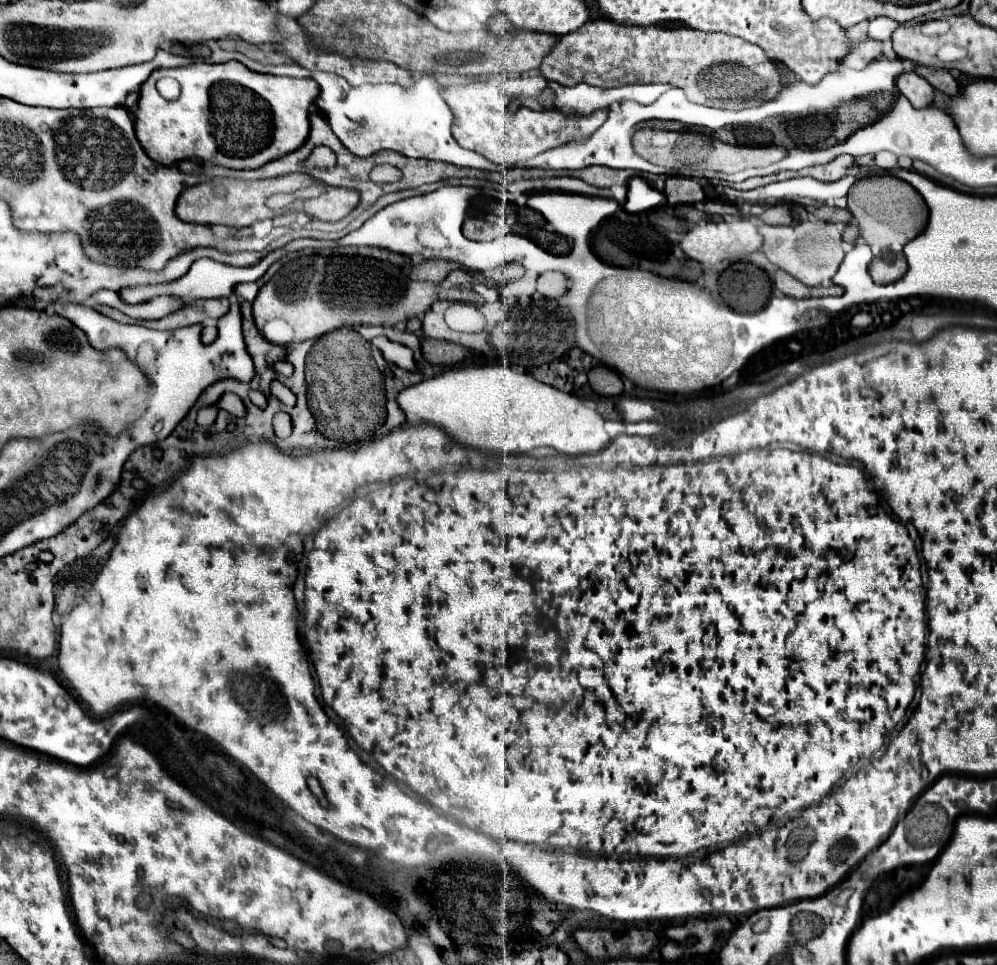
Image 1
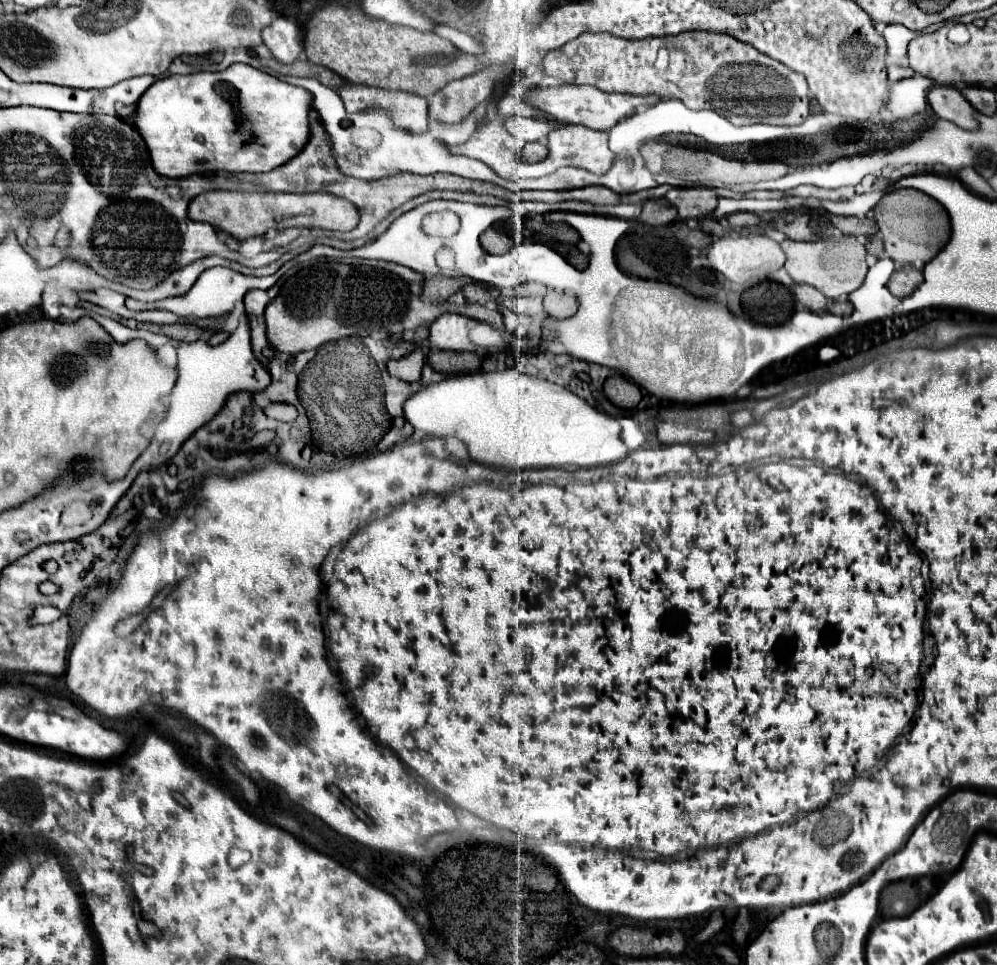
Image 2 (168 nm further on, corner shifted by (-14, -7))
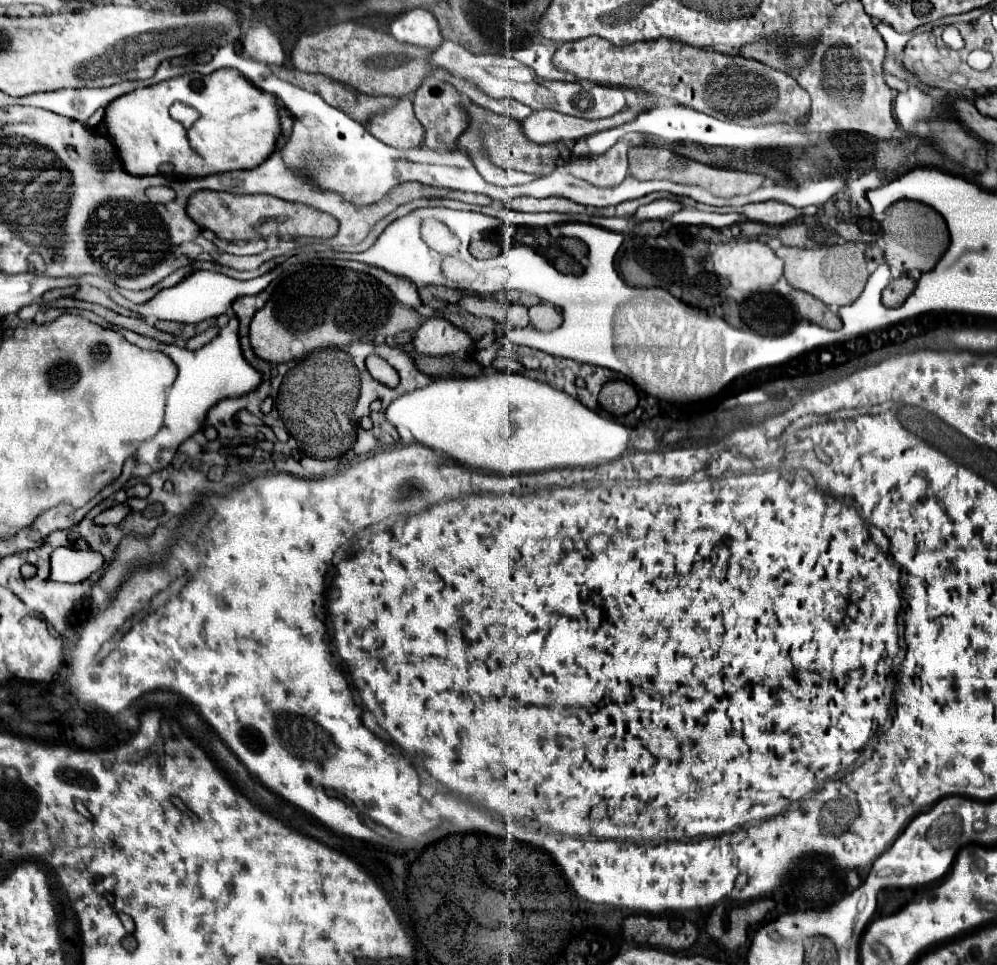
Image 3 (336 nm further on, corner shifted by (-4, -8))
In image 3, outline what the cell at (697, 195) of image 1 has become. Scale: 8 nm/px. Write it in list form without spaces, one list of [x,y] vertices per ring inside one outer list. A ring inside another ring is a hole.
[[[655,200],[647,206],[639,206],[635,212],[635,222],[645,222],[645,220],[665,220],[671,214],[679,212],[681,204],[671,202],[671,200]]]

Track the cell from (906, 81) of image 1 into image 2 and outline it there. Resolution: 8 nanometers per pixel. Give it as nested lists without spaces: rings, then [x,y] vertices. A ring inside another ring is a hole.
[[[935,85],[927,93],[929,105],[935,111],[937,117],[953,121],[955,125],[963,129],[975,129],[975,109],[969,105],[969,101],[961,95],[961,91],[953,85]]]

